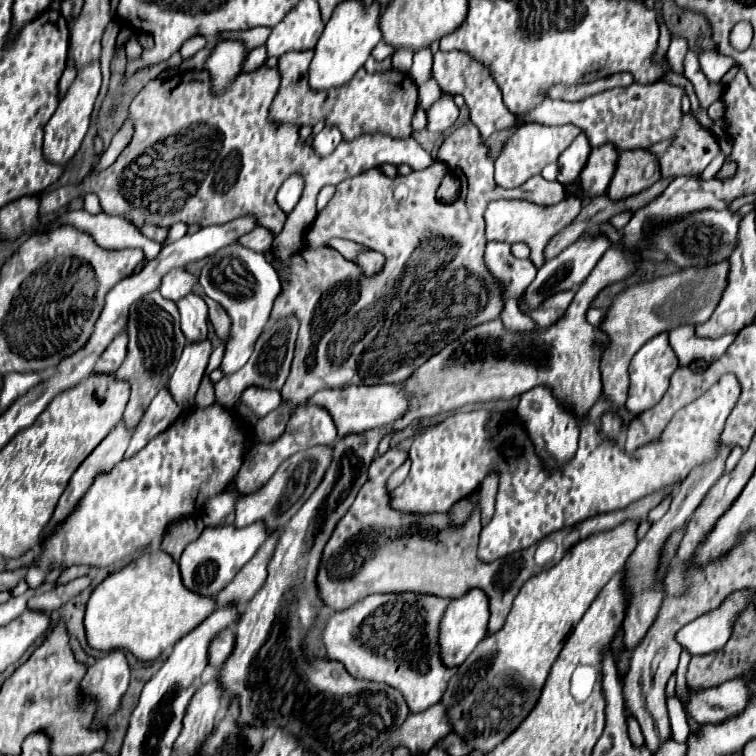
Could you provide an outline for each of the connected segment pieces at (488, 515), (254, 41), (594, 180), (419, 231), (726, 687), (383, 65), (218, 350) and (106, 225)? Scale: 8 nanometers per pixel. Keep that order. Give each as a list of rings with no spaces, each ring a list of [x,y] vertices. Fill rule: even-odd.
[[[491,474],[481,484],[479,490],[479,510],[481,510],[481,526],[485,526],[493,518],[493,506],[495,506],[495,494],[497,494],[497,476]]]
[[[251,28],[251,30],[245,30],[245,32],[221,32],[219,36],[230,40],[243,40],[247,44],[247,48],[253,50],[253,48],[265,44],[269,32],[271,32],[271,28]]]
[[[603,144],[603,148],[593,148],[587,160],[587,166],[581,172],[579,184],[583,188],[585,198],[595,198],[601,196],[615,172],[615,164],[617,164],[619,152],[615,152],[613,144]]]
[[[467,122],[459,126],[453,134],[445,136],[443,144],[439,146],[437,160],[445,164],[445,168],[459,178],[461,194],[453,202],[455,220],[453,230],[447,226],[447,204],[439,204],[435,200],[437,182],[431,182],[431,172],[413,172],[407,176],[387,178],[379,170],[367,170],[359,176],[343,180],[337,186],[335,196],[327,204],[325,210],[320,211],[315,222],[307,232],[307,248],[295,252],[287,264],[275,260],[271,250],[263,252],[265,258],[273,264],[281,280],[281,294],[275,298],[270,318],[278,320],[289,314],[299,318],[299,336],[295,358],[291,364],[291,374],[281,388],[283,404],[258,420],[255,435],[259,442],[277,440],[291,414],[299,404],[311,398],[315,392],[323,388],[345,388],[349,384],[397,384],[407,380],[419,364],[425,364],[435,352],[451,344],[457,336],[461,336],[467,328],[475,324],[483,324],[487,320],[499,318],[503,312],[503,288],[497,278],[485,266],[485,220],[483,212],[491,200],[499,198],[521,198],[533,202],[537,206],[551,206],[559,200],[565,200],[565,188],[559,182],[547,182],[543,176],[533,176],[519,188],[501,188],[493,180],[493,156],[489,146],[483,142],[479,130]],[[331,238],[345,238],[357,244],[375,244],[375,250],[385,256],[385,264],[381,272],[375,276],[365,276],[361,268],[349,266],[339,252],[327,248]]]
[[[730,680],[719,688],[709,688],[707,692],[689,694],[687,712],[699,724],[721,724],[747,708],[751,700],[751,690],[743,680]]]
[[[370,56],[364,64],[364,68],[368,73],[386,72],[392,69],[391,58],[392,56],[389,56],[389,58],[386,58],[383,62],[377,62]]]
[[[224,343],[220,344],[218,347],[216,347],[213,350],[210,356],[207,368],[205,368],[205,376],[209,375],[213,370],[219,367],[219,364],[221,363],[224,352],[225,352]]]
[[[75,210],[75,212],[67,212],[63,214],[55,226],[49,228],[57,228],[61,224],[73,224],[79,230],[85,230],[87,234],[91,234],[95,238],[95,242],[103,248],[129,248],[129,246],[137,246],[145,252],[147,260],[155,260],[161,252],[161,246],[149,238],[145,238],[143,234],[139,234],[135,230],[135,226],[131,226],[125,218],[119,216],[109,216],[105,212],[101,214],[89,214],[85,210]]]

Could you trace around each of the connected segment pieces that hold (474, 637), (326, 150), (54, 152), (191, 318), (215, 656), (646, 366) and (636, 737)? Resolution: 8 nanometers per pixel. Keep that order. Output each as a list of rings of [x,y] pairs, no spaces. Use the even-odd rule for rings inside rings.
[[[469,590],[465,596],[451,600],[439,624],[439,656],[447,668],[461,666],[467,660],[473,648],[485,638],[487,620],[489,620],[489,612],[487,612],[487,598],[483,596],[483,592]]]
[[[325,126],[315,138],[313,138],[313,148],[319,156],[327,156],[333,152],[333,148],[341,142],[341,132],[335,126]]]
[[[97,60],[77,70],[75,82],[69,86],[69,90],[65,92],[65,96],[59,102],[59,108],[51,116],[49,124],[45,126],[43,154],[45,154],[45,158],[49,162],[65,166],[75,156],[75,152],[79,150],[81,140],[83,140],[83,136],[85,136],[85,132],[89,128],[89,118],[91,118],[91,112],[93,112],[99,88],[101,88],[101,70],[99,70],[99,62]]]
[[[187,294],[177,302],[181,312],[181,330],[189,344],[203,342],[207,338],[207,304],[197,294]]]
[[[225,628],[221,630],[209,644],[209,652],[207,652],[207,658],[209,658],[209,664],[219,668],[219,664],[223,664],[223,660],[227,660],[227,656],[231,654],[231,644],[235,644],[235,634],[231,628]]]
[[[659,334],[655,338],[651,338],[643,348],[641,352],[635,354],[635,358],[631,360],[631,366],[629,366],[629,378],[631,378],[631,384],[629,384],[629,398],[625,402],[625,410],[631,414],[631,416],[637,416],[639,412],[645,412],[647,408],[655,406],[665,390],[669,388],[669,378],[671,374],[677,370],[679,366],[679,360],[675,358],[669,342],[667,342],[667,334]]]
[[[627,720],[627,734],[629,734],[629,740],[633,742],[633,746],[641,746],[643,744],[643,734],[641,734],[641,728],[639,728],[639,724],[635,722],[635,720]]]

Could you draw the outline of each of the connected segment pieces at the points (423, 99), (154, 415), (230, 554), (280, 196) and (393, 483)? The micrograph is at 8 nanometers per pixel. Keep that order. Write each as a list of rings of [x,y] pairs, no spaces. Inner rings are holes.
[[[433,78],[427,80],[425,84],[419,86],[419,108],[427,110],[427,108],[429,108],[437,98],[441,98],[441,96],[443,96],[443,92],[441,92],[441,88],[437,88],[435,80],[433,80]]]
[[[161,390],[153,402],[149,404],[147,412],[143,414],[141,422],[137,424],[137,432],[133,432],[131,442],[127,446],[127,452],[123,454],[123,458],[131,458],[135,452],[139,452],[151,438],[155,438],[157,434],[161,434],[163,430],[167,430],[179,416],[179,412],[183,412],[171,398],[171,394],[167,390]]]
[[[255,522],[247,528],[235,528],[235,526],[223,526],[223,528],[205,528],[203,534],[187,544],[187,548],[181,554],[179,570],[183,578],[183,586],[199,596],[215,596],[223,590],[225,584],[229,584],[235,574],[255,556],[257,548],[265,542],[267,532],[263,522]]]
[[[289,176],[279,192],[277,192],[277,204],[285,214],[291,214],[293,208],[297,206],[297,202],[301,200],[301,192],[303,192],[303,178],[301,176]]]
[[[409,462],[405,464],[405,466],[401,466],[399,470],[395,470],[391,476],[389,476],[389,480],[387,480],[387,492],[393,492],[405,478],[407,478],[407,470],[409,470]]]

